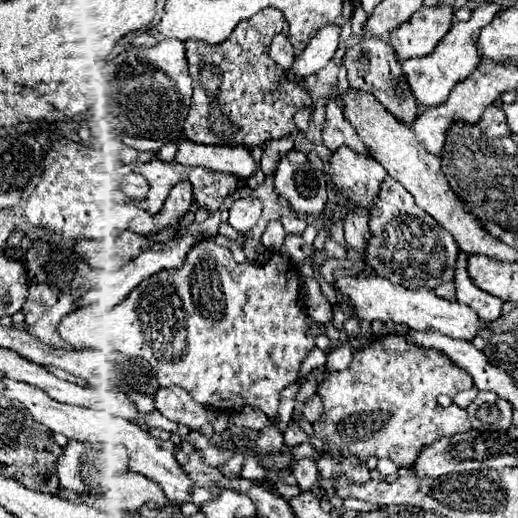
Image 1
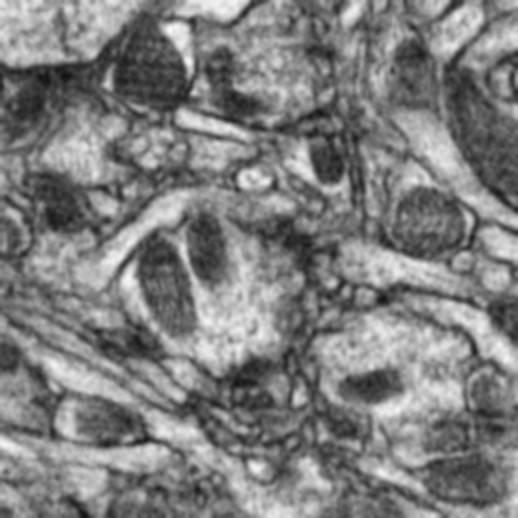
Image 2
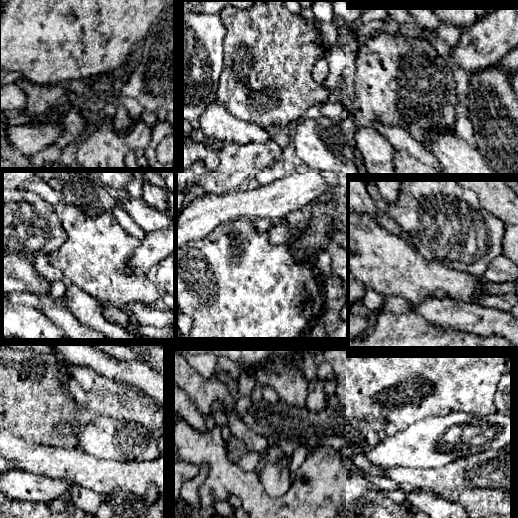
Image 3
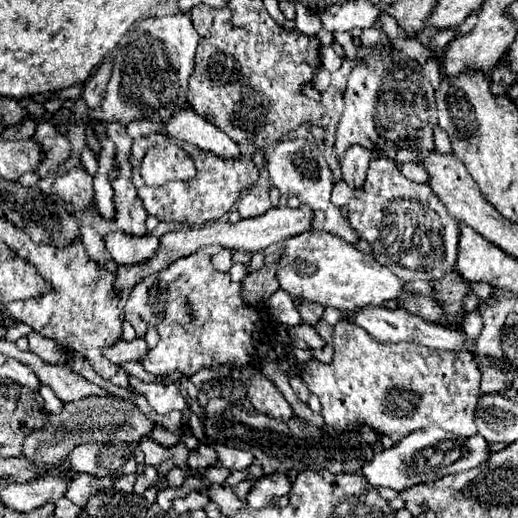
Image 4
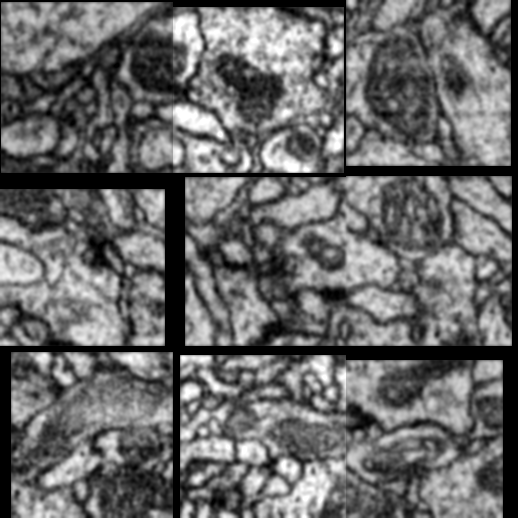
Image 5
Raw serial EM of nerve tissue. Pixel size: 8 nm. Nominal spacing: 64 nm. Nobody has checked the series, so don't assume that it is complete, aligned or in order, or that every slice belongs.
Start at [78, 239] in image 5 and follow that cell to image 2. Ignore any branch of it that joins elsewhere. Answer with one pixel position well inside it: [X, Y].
[47, 262]

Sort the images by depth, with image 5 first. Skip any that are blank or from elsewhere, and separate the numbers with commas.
5, 4, 3, 2, 1

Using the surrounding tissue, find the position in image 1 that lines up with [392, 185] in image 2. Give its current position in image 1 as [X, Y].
[371, 202]

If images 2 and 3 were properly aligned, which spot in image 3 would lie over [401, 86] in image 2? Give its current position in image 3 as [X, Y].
[409, 94]

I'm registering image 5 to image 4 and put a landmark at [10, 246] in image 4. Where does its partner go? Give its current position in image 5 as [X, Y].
[4, 235]

